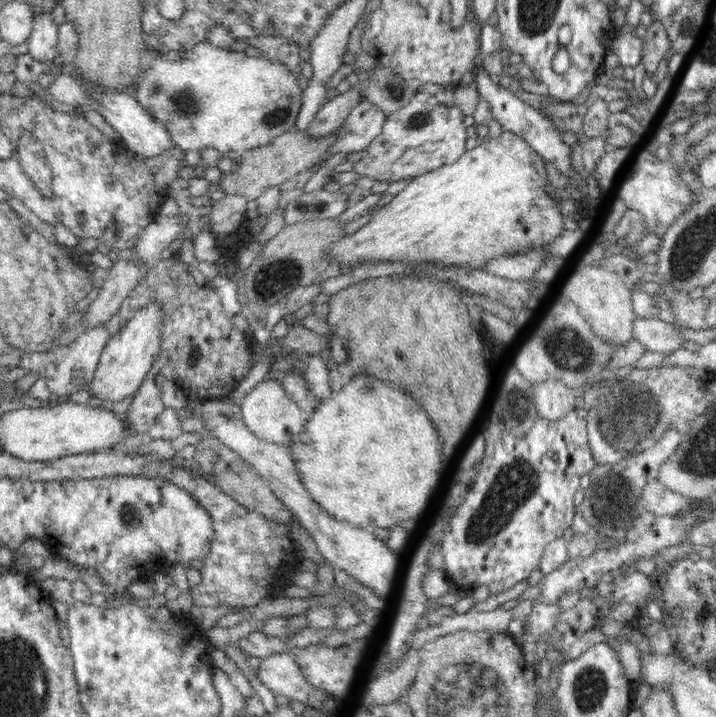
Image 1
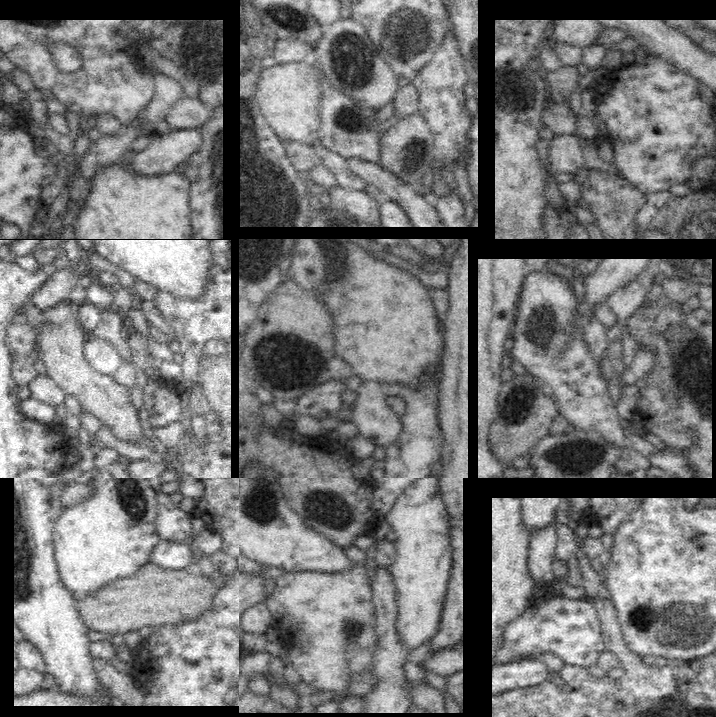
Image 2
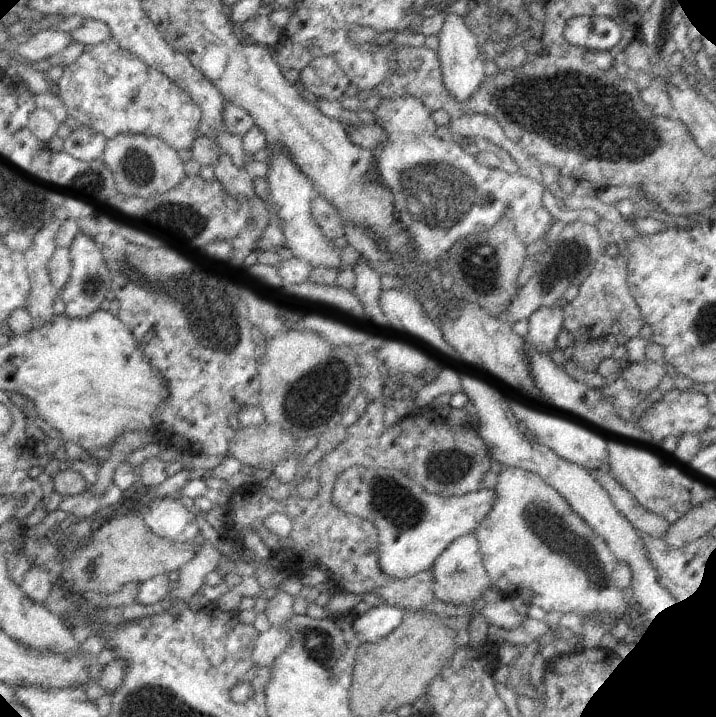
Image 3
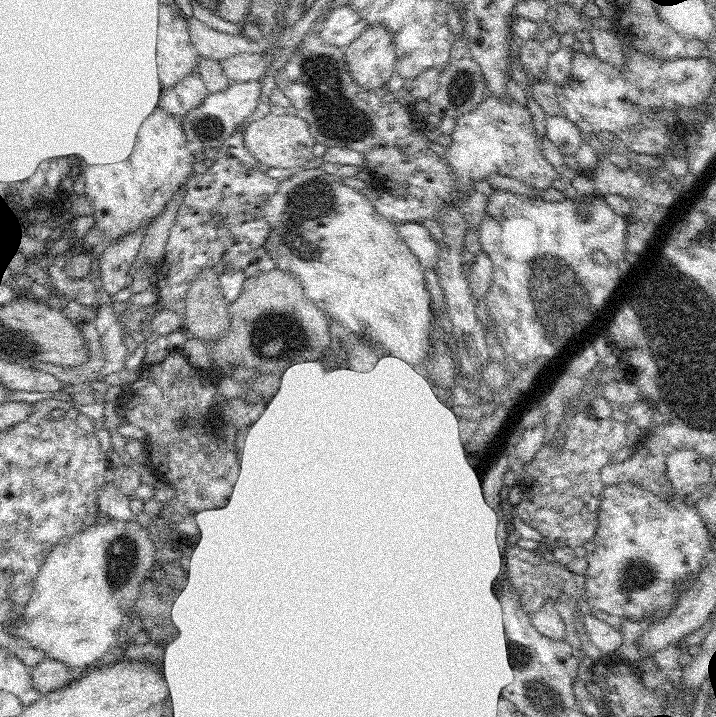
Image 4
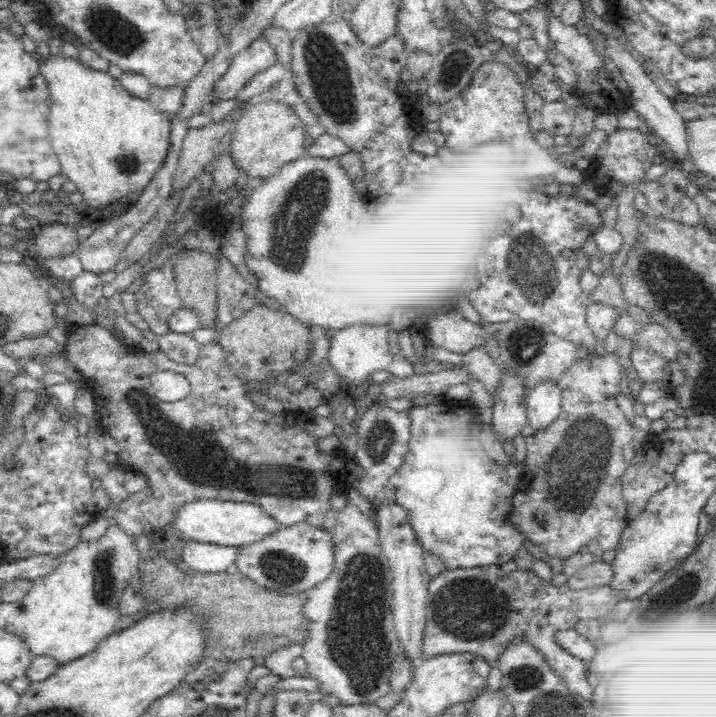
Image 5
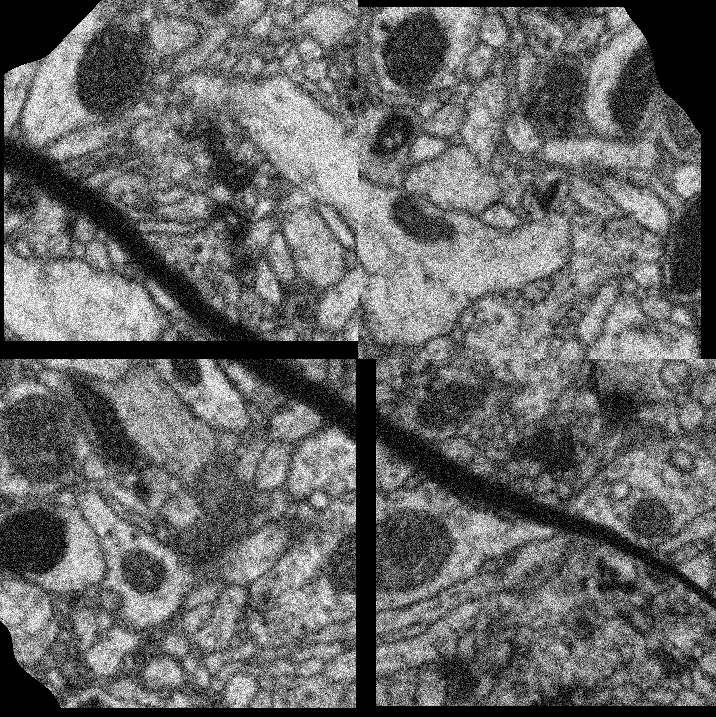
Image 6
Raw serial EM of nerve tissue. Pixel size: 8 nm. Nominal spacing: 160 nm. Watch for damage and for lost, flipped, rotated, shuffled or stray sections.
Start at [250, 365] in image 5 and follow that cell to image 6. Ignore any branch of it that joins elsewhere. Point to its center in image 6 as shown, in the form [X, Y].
[319, 260]

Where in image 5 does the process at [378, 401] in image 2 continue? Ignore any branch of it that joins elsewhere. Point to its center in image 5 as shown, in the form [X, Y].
[357, 352]

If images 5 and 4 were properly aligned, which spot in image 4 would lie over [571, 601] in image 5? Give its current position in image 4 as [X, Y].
[560, 592]

